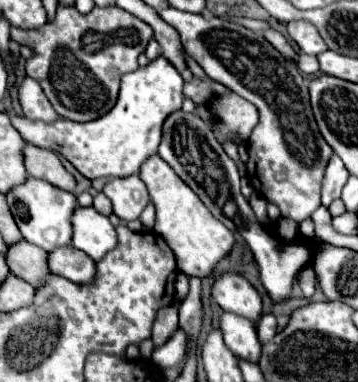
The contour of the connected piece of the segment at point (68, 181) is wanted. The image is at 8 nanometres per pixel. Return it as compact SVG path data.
M26 144L24 146L24 166L26 166L26 172L30 176L48 180L56 188L72 192L74 186L76 186L76 180L64 170L58 156L54 152L50 152L50 150Z

